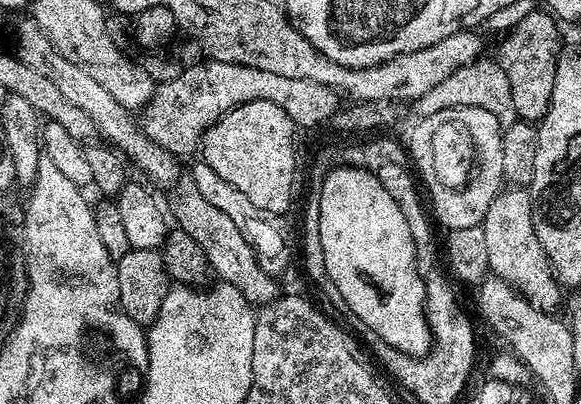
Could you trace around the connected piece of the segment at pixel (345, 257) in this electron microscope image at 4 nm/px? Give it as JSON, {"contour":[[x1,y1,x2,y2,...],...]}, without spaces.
{"contour":[[338,166,336,170,330,170,324,178,320,179,321,195,317,198,317,218,315,225,319,228,319,244,323,244,323,260,325,261,326,279,337,289,339,297,345,301,345,306,358,319,360,325,366,326,375,336,387,340,389,350,398,350,404,354,416,354,418,356,426,354,429,347,433,345,433,335,429,329,428,321,423,313,423,303,425,301,425,283,421,281,420,273,415,272,417,266,417,246,413,243,411,228,407,228,407,220,403,217,403,212,399,212,399,204,391,200,387,192,385,183,377,179,376,173,372,169,359,166]]}

